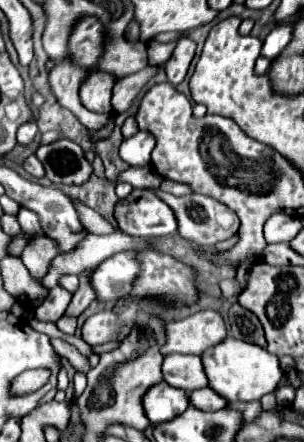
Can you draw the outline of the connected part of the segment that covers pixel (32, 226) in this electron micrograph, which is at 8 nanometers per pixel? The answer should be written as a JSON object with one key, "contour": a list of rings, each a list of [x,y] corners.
{"contour":[[[22,206],[22,208],[18,210],[18,220],[20,220],[22,230],[24,230],[26,234],[30,234],[30,236],[42,236],[42,234],[44,234],[44,230],[42,230],[42,226],[40,226],[40,218],[38,218],[36,212],[32,212],[32,210],[28,210],[28,208]]]}

